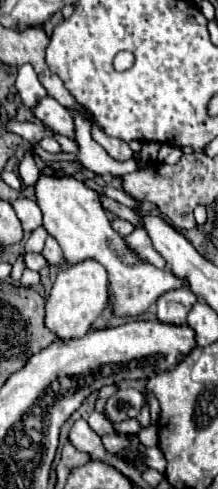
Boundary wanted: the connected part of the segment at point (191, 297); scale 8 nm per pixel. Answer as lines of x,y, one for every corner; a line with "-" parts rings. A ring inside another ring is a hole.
189,288
169,290
169,292
161,294
157,300
157,318
161,322
183,324
195,302
197,302
197,296

